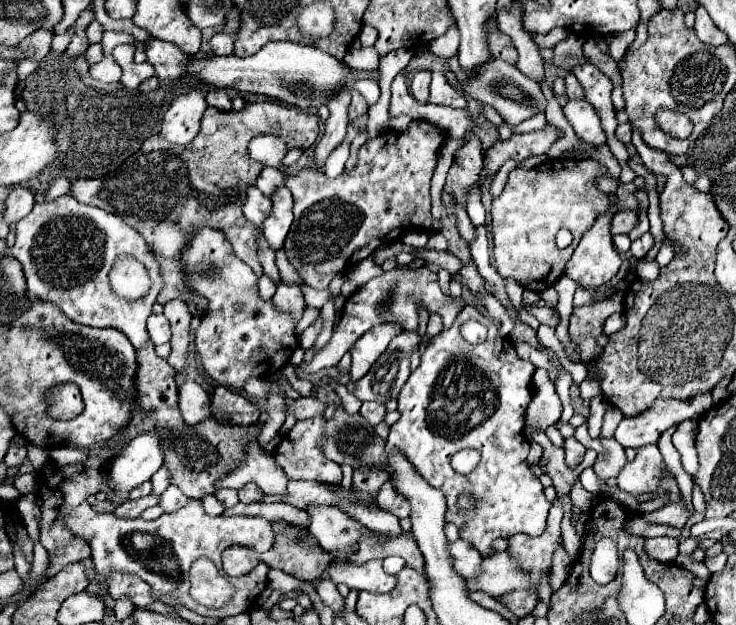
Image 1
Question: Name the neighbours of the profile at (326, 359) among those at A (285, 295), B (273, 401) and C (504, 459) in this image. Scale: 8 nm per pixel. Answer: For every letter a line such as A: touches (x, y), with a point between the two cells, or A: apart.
A: apart
B: apart
C: touches (456, 318)

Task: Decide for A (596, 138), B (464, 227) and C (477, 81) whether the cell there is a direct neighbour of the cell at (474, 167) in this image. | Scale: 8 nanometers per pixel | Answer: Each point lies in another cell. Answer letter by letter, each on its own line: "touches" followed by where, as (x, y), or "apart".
A: apart
B: touches (458, 203)
C: apart

